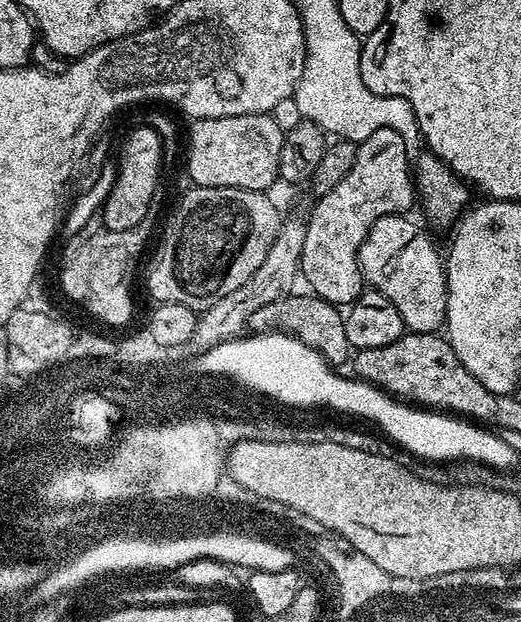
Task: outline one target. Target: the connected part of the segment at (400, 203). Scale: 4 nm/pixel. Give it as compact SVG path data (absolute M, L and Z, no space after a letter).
M380 128L371 134L371 138L357 145L354 165L347 176L329 193L316 197L317 205L313 213L305 220L307 238L303 238L300 275L309 283L308 291L338 306L348 306L361 295L363 277L357 259L359 250L375 222L384 216L396 216L408 213L415 204L415 180L411 175L411 152L406 148L403 138L395 130Z

